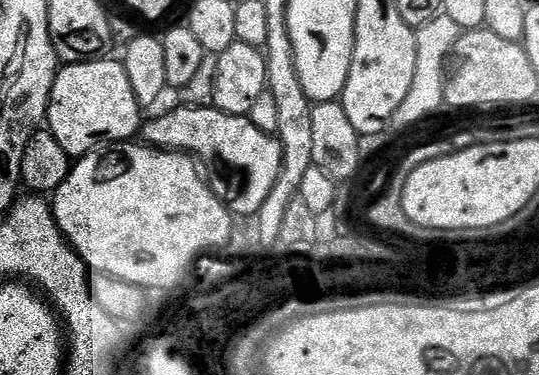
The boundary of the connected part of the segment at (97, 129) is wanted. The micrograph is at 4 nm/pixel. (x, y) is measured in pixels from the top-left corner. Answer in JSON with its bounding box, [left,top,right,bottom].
[47,57,143,157]

